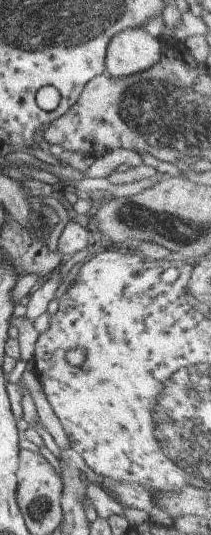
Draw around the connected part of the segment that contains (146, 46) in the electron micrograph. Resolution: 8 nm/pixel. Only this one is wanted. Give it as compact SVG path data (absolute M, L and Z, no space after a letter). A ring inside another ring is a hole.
M142 26L118 31L106 47L104 72L109 77L120 78L146 71L160 60L160 42Z

